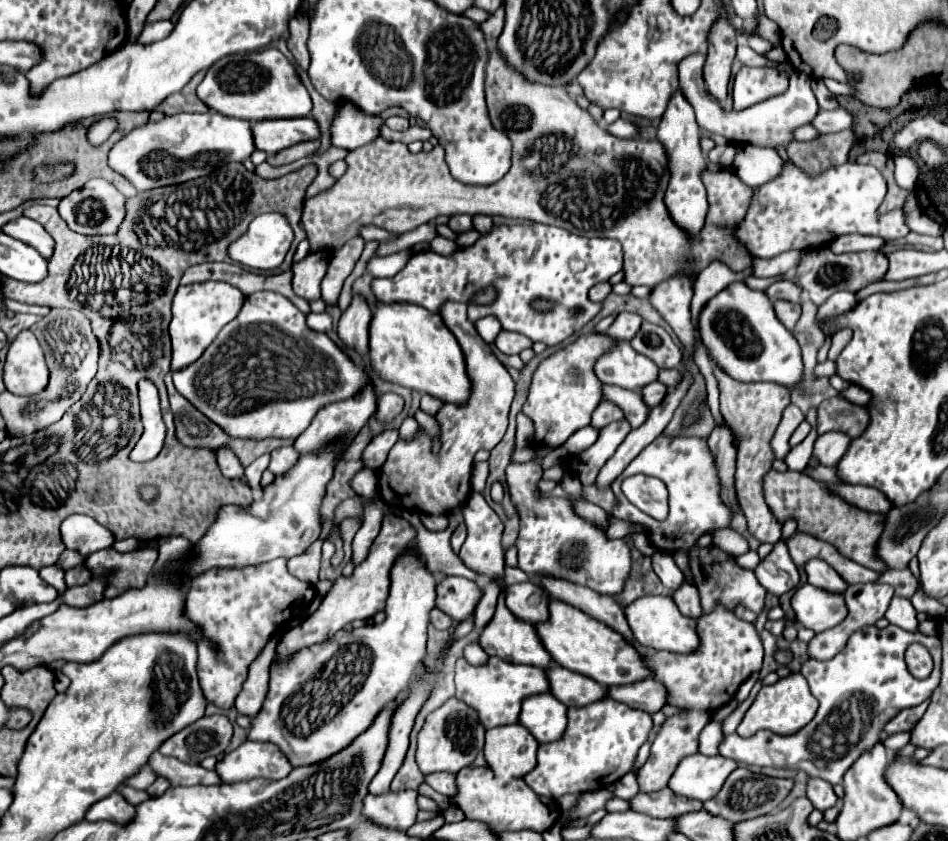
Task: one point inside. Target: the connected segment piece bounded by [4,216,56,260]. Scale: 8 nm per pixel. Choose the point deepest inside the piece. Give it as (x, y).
(25, 229)

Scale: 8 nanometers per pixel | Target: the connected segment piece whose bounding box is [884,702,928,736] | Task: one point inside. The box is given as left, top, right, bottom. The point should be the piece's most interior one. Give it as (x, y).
(905, 721)

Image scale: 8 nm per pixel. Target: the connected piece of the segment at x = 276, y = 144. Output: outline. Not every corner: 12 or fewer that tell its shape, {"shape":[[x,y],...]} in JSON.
{"shape":[[312,116],[262,120],[252,130],[266,154],[320,138]]}

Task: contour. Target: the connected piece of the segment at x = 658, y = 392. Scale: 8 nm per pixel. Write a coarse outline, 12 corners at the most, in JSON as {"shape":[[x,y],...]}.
{"shape":[[662,382],[646,386],[642,398],[650,408],[662,404],[668,388]]}

